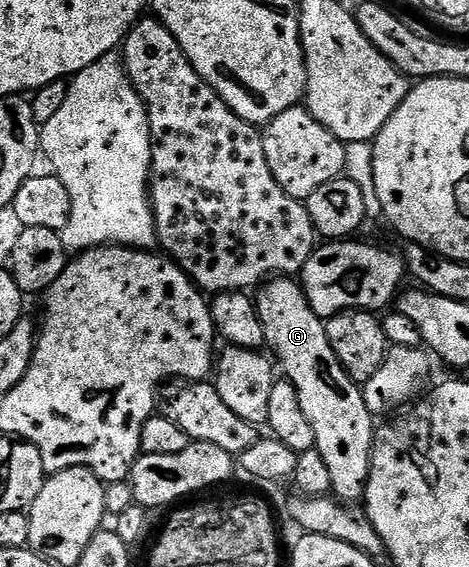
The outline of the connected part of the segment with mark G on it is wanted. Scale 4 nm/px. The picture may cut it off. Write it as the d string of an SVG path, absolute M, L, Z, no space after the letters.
M289 276L274 277L256 291L255 301L268 349L273 349L272 357L279 366L281 361L281 366L285 369L284 377L297 389L299 408L303 408L303 416L307 416L311 432L315 432L315 449L319 456L323 456L323 464L327 464L327 472L331 476L332 497L346 504L360 503L364 499L365 482L369 478L375 433L375 415L364 402L362 387L353 382L351 376L347 376L343 364L339 364L327 340L325 322L312 310L300 281Z

